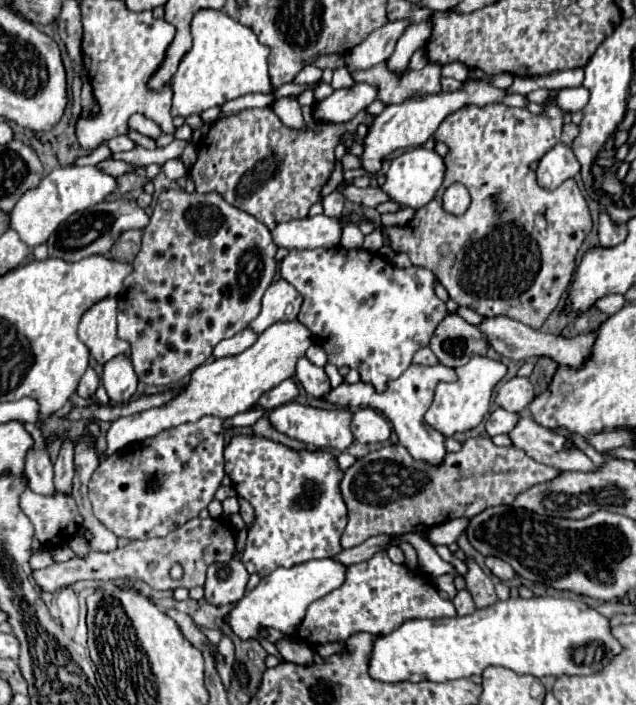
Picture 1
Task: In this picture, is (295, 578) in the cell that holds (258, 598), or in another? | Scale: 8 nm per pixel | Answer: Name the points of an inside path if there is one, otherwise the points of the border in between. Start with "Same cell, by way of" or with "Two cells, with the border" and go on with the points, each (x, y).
Same cell, by way of (277, 585)

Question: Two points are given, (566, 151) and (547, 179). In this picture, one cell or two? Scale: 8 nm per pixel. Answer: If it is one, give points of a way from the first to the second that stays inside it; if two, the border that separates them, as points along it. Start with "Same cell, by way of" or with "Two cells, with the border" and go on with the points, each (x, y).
Same cell, by way of (540, 175)

